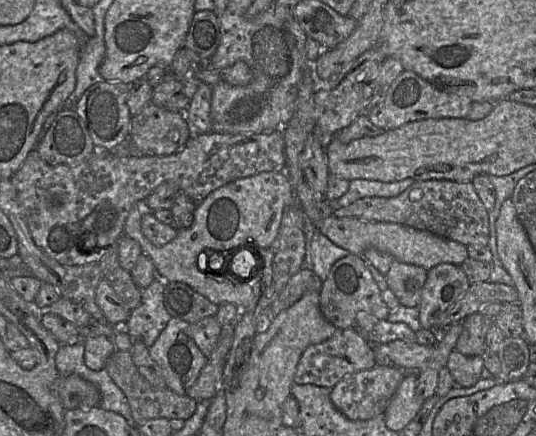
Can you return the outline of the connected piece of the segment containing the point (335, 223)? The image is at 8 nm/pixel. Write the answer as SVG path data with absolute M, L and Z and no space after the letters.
M334 214L318 221L316 229L334 244L348 250L351 254L362 256L368 248L390 254L395 260L421 266L428 271L433 267L450 263L460 266L468 257L467 246L440 237L426 230L390 222L372 222L358 218L339 218Z

